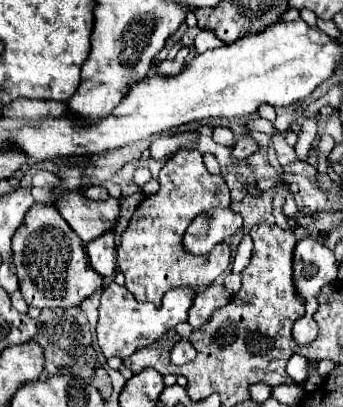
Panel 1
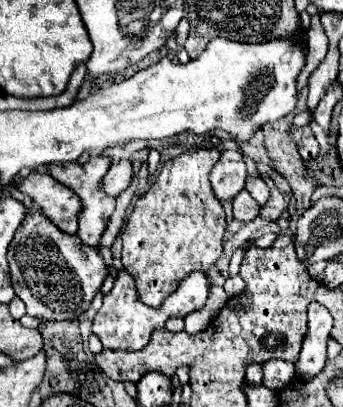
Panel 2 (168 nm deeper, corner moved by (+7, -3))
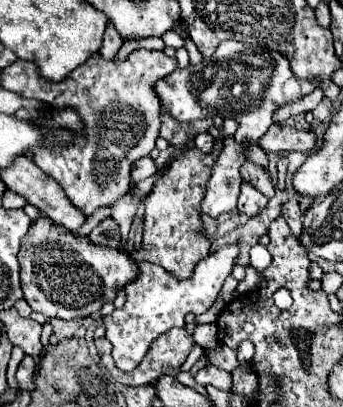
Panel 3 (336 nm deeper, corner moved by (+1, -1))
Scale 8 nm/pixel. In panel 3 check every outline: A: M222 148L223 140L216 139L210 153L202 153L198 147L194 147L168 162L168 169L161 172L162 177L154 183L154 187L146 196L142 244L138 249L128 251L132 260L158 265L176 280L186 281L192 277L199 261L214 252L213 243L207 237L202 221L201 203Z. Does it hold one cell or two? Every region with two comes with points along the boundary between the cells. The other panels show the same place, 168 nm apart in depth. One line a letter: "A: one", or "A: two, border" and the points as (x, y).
A: one

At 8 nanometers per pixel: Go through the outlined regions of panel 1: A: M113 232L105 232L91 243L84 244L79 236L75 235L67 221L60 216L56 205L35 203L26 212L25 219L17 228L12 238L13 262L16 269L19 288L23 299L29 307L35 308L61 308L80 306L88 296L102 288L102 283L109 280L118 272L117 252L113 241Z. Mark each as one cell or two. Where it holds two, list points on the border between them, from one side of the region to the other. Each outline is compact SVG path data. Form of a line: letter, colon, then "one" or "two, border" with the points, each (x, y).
A: two, border (86, 245), (84, 248), (89, 263), (104, 281)

